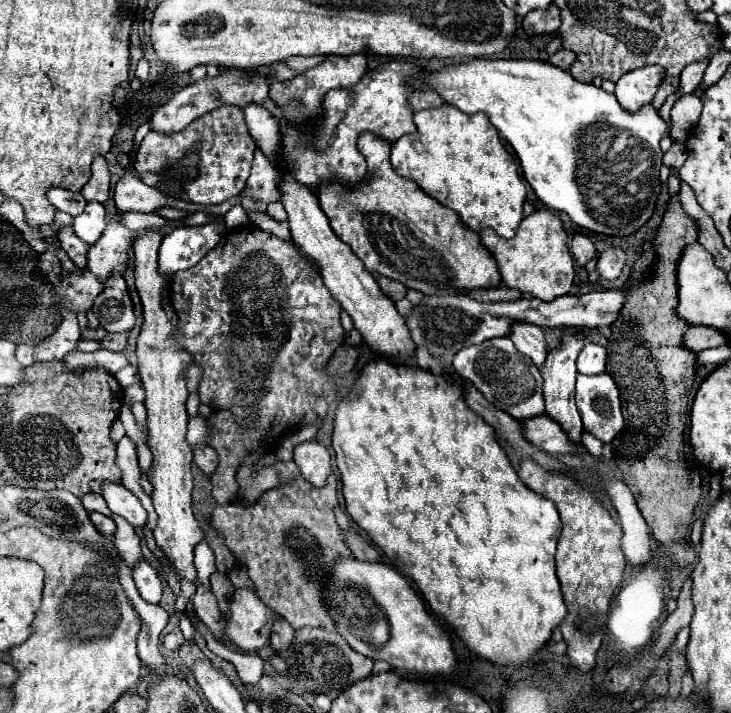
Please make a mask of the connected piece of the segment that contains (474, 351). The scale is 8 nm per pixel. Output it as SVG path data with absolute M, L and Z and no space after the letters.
M496 337L490 341L484 341L482 345L464 347L464 351L458 351L452 361L454 371L472 381L476 389L482 391L482 395L498 409L506 411L514 419L522 421L528 417L536 417L544 413L544 399L542 399L542 377L538 367L522 355L514 343L508 337Z

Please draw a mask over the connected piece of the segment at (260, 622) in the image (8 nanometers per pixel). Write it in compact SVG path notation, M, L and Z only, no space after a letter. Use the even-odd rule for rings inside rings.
M236 589L228 601L226 639L242 651L256 651L270 641L276 613L250 589Z

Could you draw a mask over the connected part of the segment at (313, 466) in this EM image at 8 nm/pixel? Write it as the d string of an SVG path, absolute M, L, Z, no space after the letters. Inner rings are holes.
M312 439L296 445L294 461L306 481L310 481L314 487L326 485L326 477L330 475L332 467L330 467L330 453L322 443Z

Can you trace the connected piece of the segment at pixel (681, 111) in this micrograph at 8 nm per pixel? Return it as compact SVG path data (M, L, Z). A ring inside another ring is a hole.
M684 95L674 103L670 111L672 119L670 137L674 142L685 143L690 135L690 129L698 123L700 111L702 111L702 101L694 95Z

